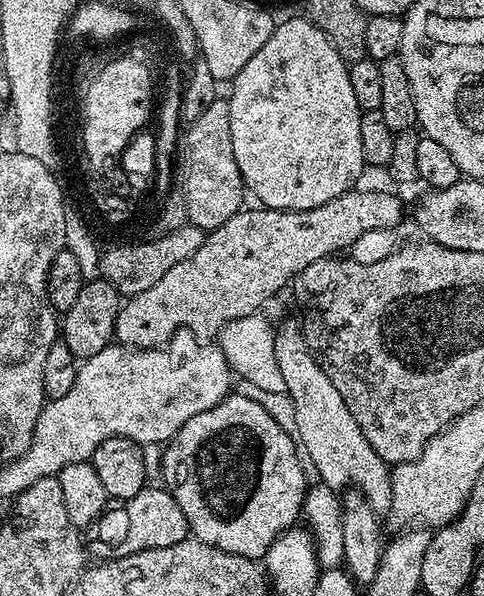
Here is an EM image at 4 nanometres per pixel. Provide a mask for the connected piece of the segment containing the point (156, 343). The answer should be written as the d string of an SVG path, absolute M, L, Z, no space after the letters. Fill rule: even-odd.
M360 190L347 191L326 201L326 205L305 211L241 209L230 221L207 232L204 243L192 250L190 257L166 269L162 281L150 285L146 293L131 296L121 306L115 342L156 349L167 344L178 329L197 337L215 336L230 321L257 314L260 306L284 286L285 290L306 265L350 248L366 230L398 228L399 197L388 191Z

